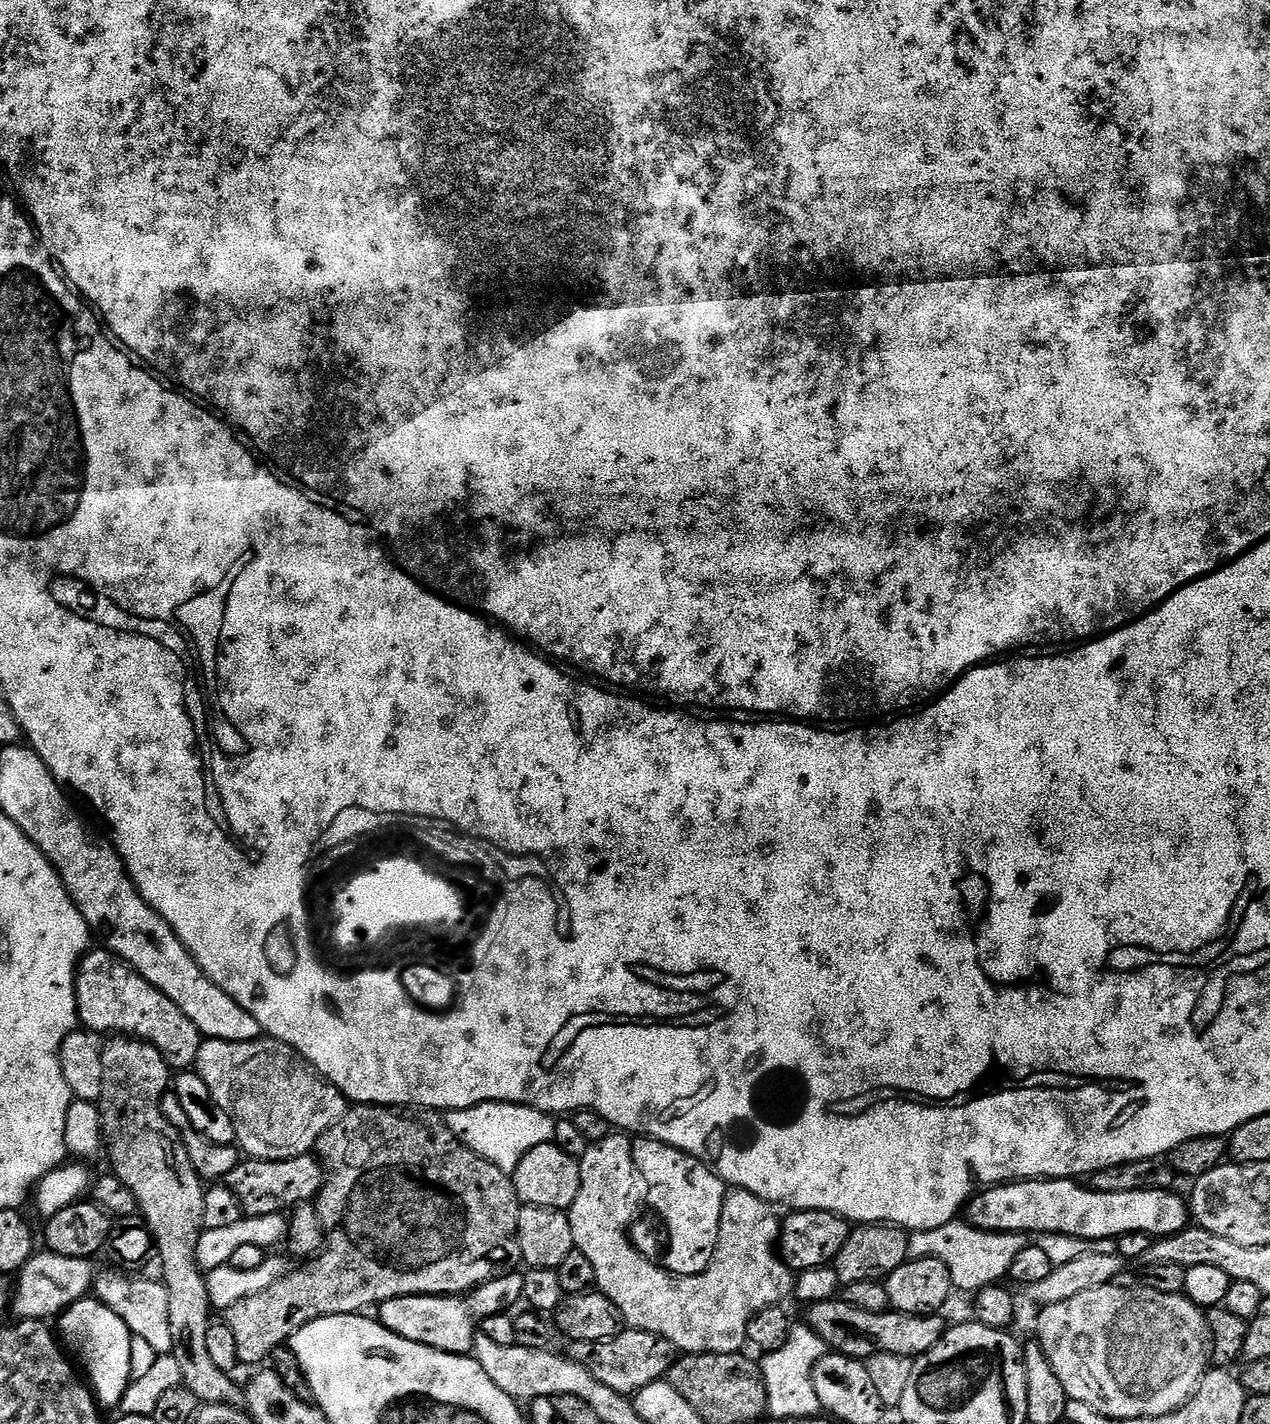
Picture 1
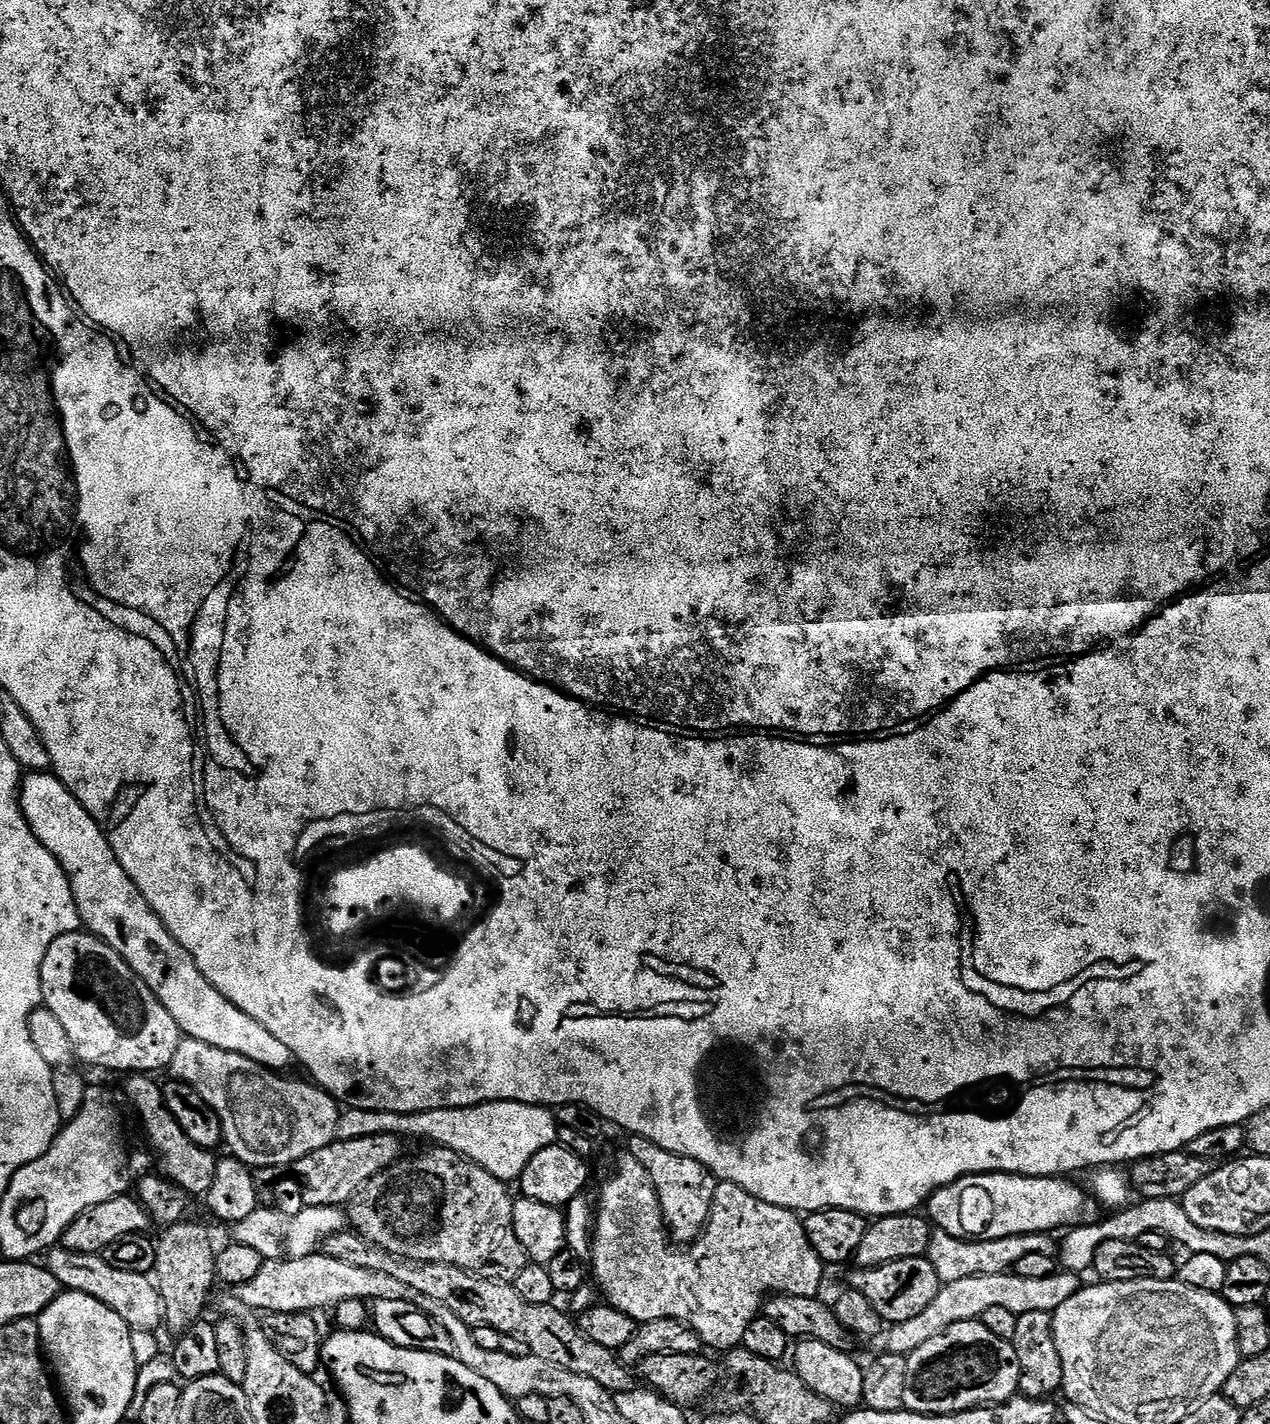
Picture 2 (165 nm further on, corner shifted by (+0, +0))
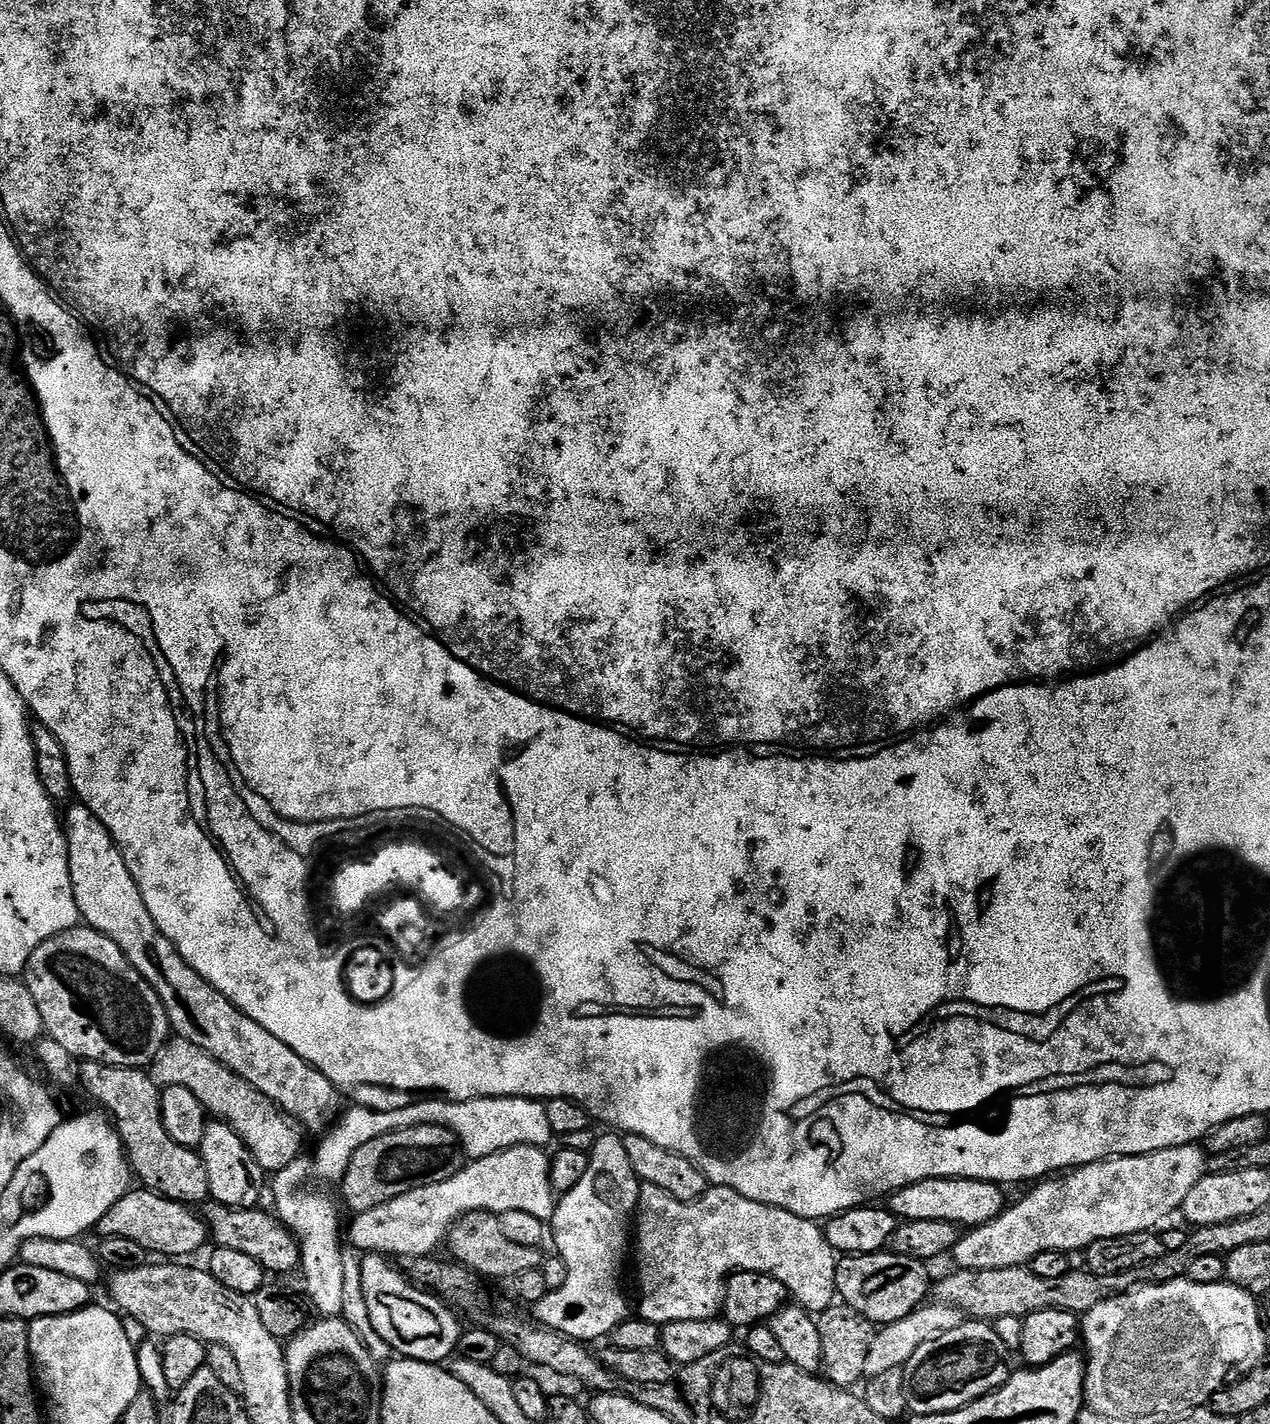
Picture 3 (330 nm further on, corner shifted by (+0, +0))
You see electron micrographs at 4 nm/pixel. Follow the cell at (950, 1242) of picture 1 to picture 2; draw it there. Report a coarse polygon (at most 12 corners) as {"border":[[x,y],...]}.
{"border":[[933,1231],[928,1260],[943,1285],[1011,1271],[1027,1254],[1058,1258],[1038,1232],[966,1241]]}

